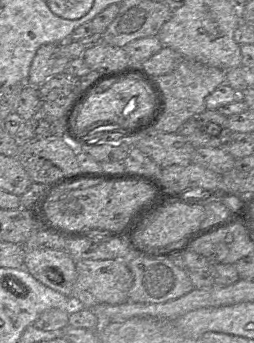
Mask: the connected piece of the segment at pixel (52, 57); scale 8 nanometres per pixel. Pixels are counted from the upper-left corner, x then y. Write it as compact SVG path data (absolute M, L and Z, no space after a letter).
M47 43L40 46L32 60L27 84L40 86L51 76L64 72L70 60L63 53L61 44Z

